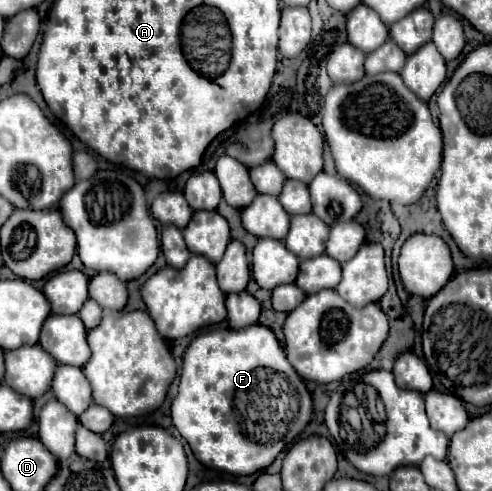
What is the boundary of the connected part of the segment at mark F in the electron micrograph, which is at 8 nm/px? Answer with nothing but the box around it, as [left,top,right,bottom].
[172,323,312,475]

